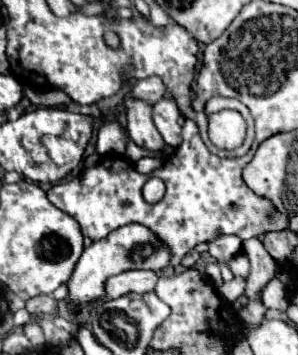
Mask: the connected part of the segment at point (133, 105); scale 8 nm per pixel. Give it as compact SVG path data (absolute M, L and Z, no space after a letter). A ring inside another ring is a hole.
M126 99L124 107L126 107L126 117L128 117L126 129L128 129L130 139L138 147L150 149L160 155L166 149L166 143L152 123L152 107L146 101L138 101L138 99Z

